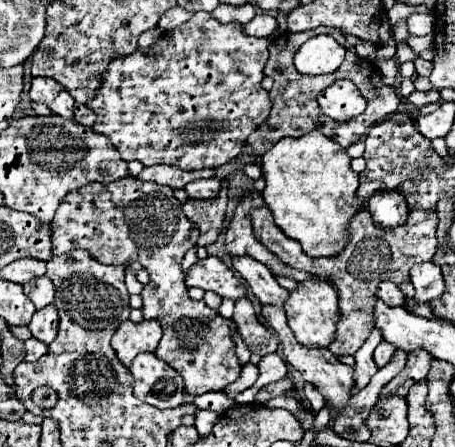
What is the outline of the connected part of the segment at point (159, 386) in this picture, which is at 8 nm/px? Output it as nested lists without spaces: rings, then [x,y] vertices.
[[[140,354],[130,366],[134,376],[134,394],[156,408],[174,408],[184,404],[184,382],[170,364],[156,354]]]

